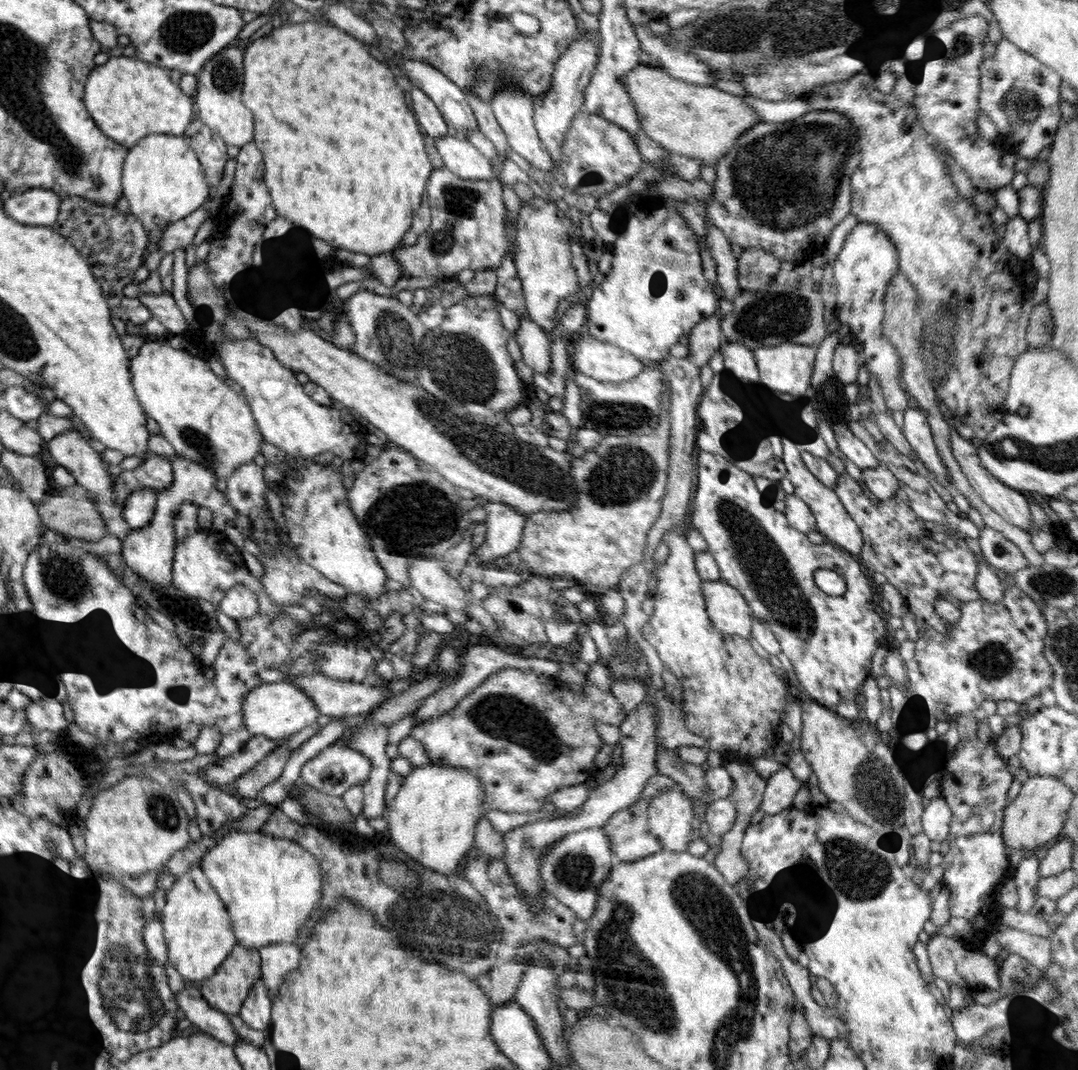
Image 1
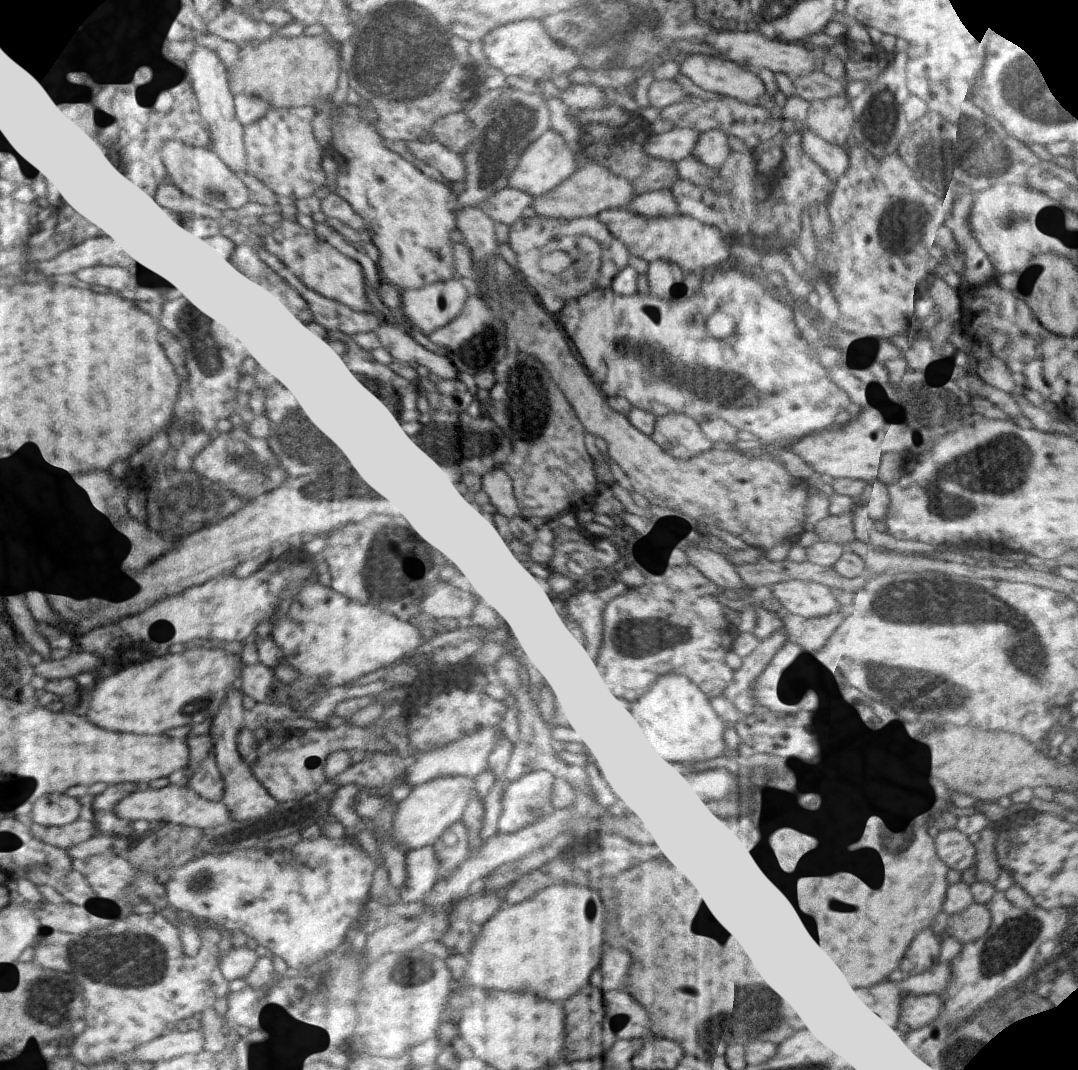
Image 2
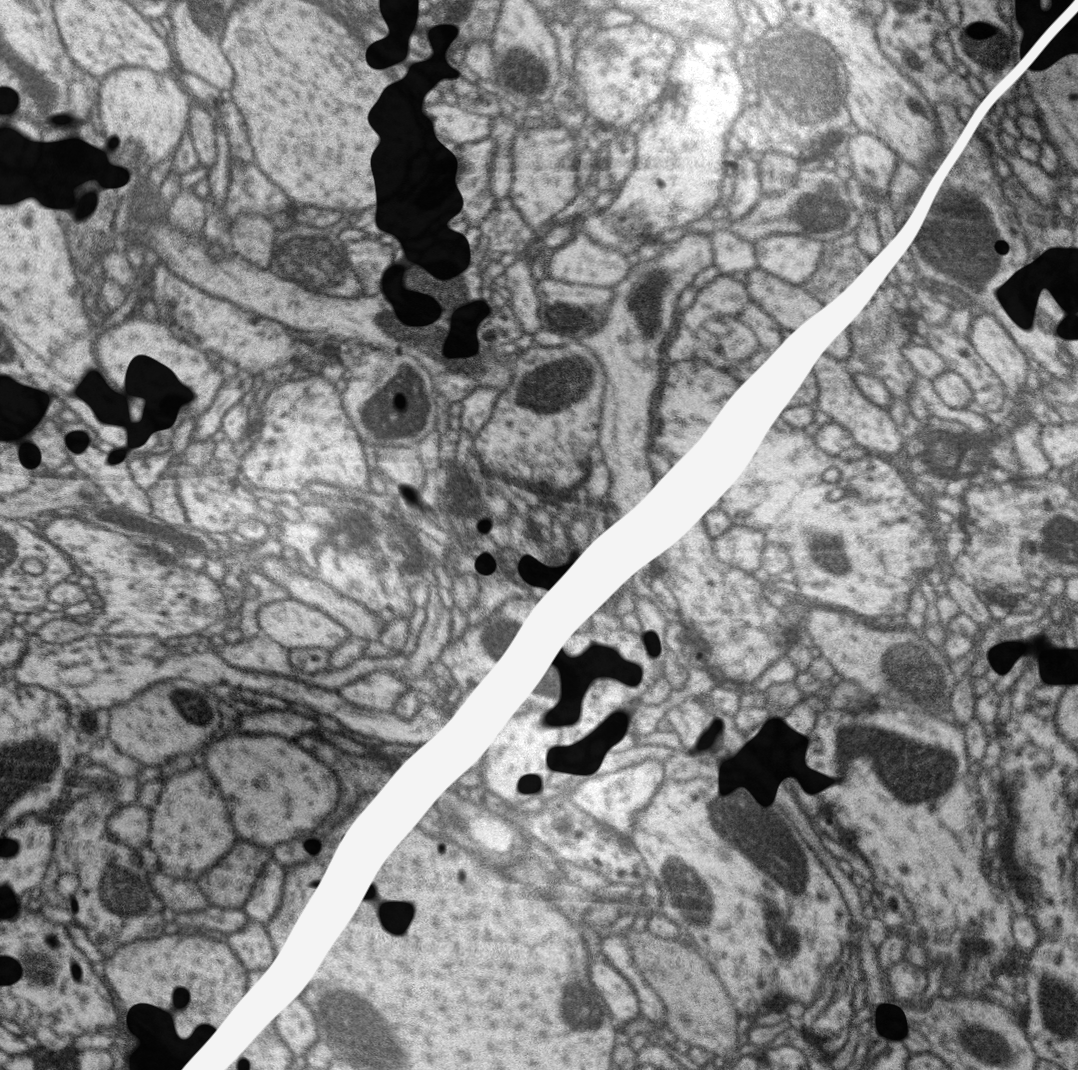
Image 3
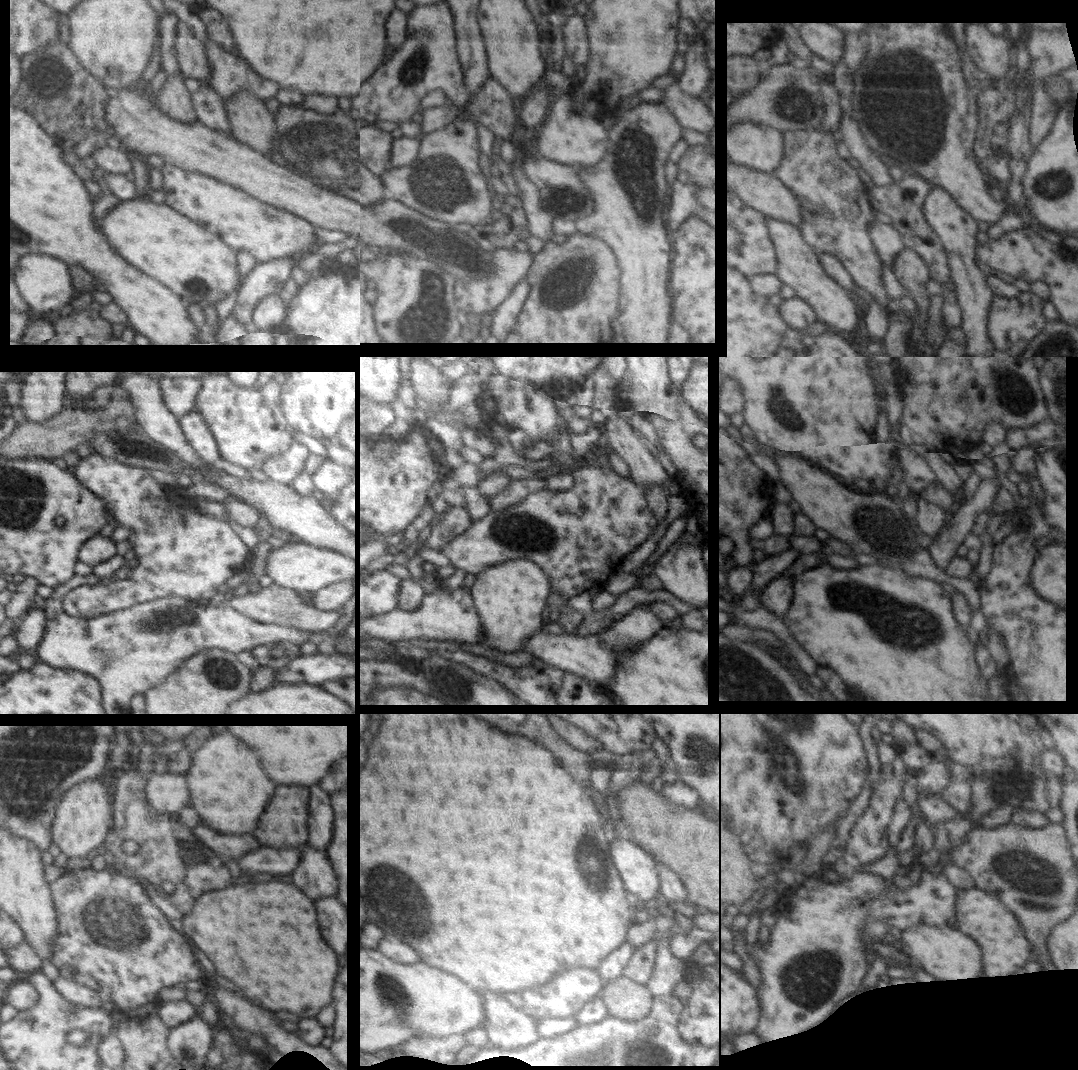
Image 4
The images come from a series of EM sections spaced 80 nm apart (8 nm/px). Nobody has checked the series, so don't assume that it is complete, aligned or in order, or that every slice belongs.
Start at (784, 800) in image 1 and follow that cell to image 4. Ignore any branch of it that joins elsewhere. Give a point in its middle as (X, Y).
(778, 596)

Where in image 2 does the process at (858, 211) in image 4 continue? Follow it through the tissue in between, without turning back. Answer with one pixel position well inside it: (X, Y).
(617, 138)

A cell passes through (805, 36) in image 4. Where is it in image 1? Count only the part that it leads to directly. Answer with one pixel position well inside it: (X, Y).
(864, 267)

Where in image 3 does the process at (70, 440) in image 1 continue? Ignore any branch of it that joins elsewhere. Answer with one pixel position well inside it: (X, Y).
(110, 473)

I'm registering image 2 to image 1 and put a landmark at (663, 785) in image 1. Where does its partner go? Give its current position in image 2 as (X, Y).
(782, 592)

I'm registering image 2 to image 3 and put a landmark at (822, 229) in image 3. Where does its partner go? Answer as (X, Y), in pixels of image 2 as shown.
(532, 127)

